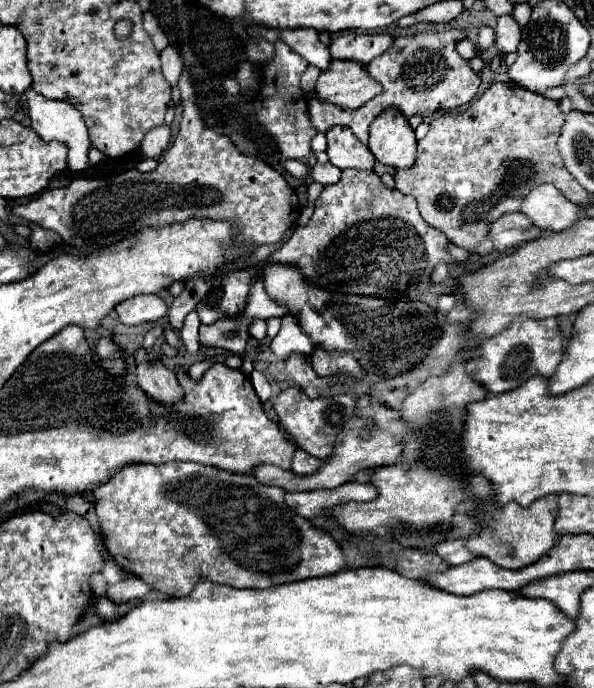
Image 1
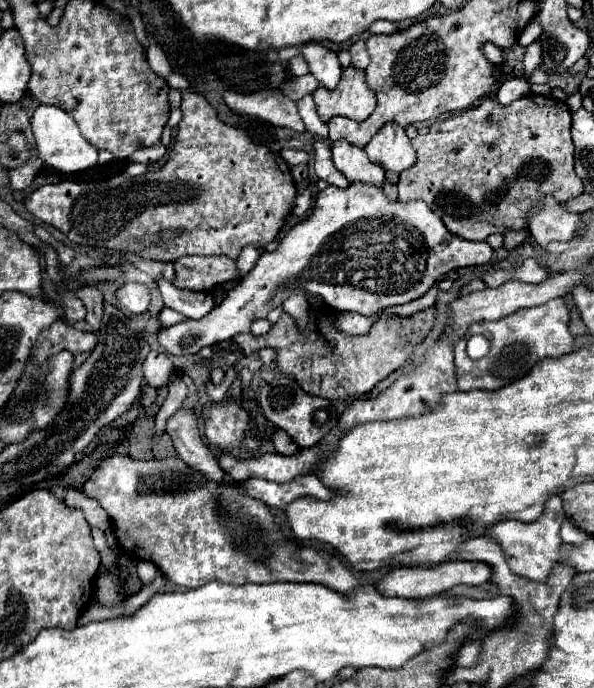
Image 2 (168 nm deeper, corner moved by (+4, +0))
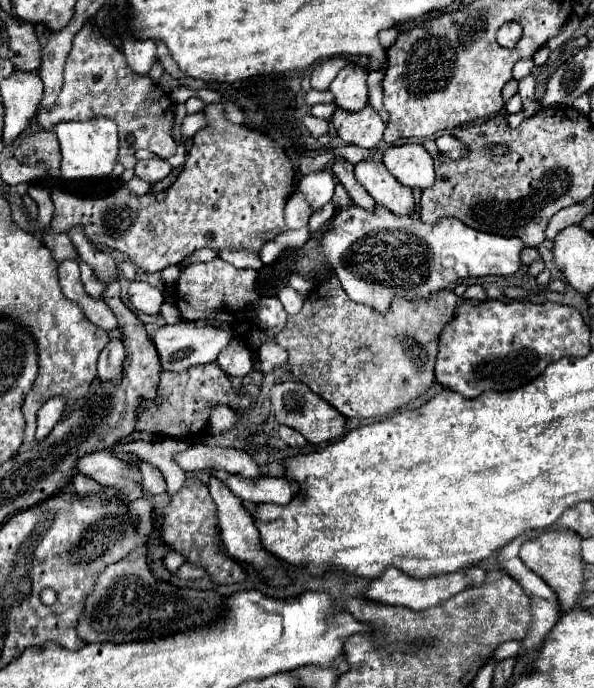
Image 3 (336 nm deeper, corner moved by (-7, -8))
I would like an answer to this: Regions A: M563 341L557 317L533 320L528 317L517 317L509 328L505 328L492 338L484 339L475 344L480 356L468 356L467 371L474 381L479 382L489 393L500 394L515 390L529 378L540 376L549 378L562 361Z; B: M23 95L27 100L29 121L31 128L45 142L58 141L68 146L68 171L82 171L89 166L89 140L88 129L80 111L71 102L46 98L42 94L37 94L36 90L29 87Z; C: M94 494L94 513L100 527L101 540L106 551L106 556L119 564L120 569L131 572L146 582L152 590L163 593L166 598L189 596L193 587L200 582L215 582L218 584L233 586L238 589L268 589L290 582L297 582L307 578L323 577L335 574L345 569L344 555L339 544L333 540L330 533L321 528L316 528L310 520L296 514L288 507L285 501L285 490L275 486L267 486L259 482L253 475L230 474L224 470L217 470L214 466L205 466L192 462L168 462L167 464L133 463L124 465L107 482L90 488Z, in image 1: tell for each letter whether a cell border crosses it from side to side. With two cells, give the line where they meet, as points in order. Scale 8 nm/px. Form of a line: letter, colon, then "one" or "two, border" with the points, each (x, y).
A: one
B: one
C: one

